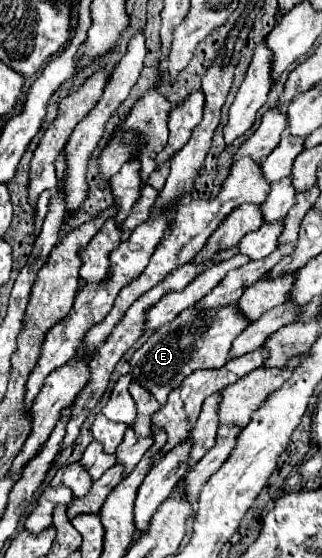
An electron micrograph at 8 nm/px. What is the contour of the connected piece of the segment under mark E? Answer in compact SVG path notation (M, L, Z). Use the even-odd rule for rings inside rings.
M229 303L227 307L219 309L189 307L187 311L179 313L179 319L159 327L159 331L155 331L143 343L143 347L135 351L131 359L131 373L135 375L135 381L143 383L143 387L147 387L155 399L165 405L169 393L193 371L223 367L229 359L231 343L249 323L251 321L247 321L247 317L239 311L237 303Z

